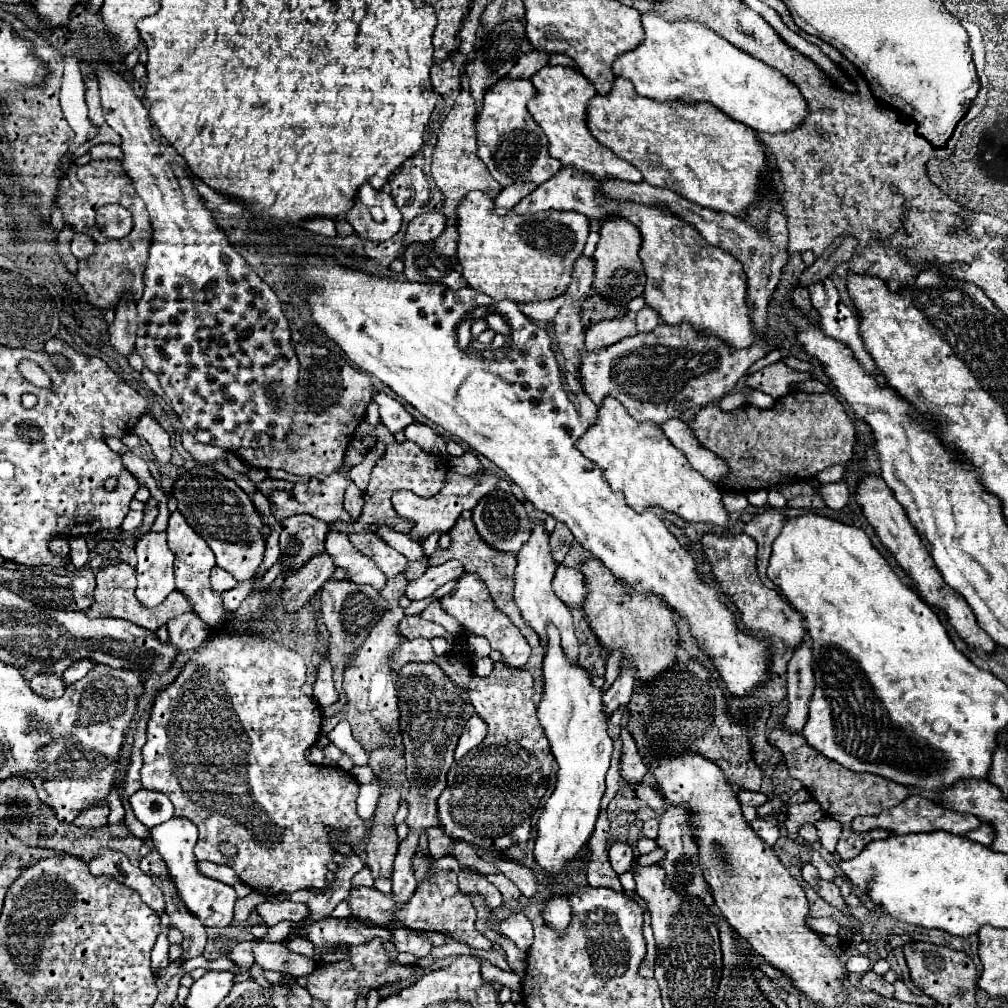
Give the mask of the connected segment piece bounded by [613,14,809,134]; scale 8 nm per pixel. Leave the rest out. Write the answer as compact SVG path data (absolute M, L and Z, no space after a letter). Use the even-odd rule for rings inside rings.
M643 14L643 28L645 28L645 42L637 46L631 52L621 54L613 62L613 72L619 78L629 78L641 96L649 96L655 100L673 100L679 98L683 102L711 102L721 112L725 112L729 118L749 124L757 132L791 132L801 126L801 122L809 116L807 100L801 96L797 86L789 82L781 72L777 72L771 66L765 66L765 62L749 56L747 52L735 48L725 38L717 36L715 32L707 30L703 24L697 24L693 20L679 20L679 22L667 22L657 14Z

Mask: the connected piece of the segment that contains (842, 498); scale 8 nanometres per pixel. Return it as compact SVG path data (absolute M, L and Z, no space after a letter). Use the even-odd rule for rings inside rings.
M845 480L827 484L827 486L821 486L819 492L821 492L823 500L827 500L827 506L833 508L833 510L843 508L847 504L847 500L849 500L849 488L847 488L847 482Z

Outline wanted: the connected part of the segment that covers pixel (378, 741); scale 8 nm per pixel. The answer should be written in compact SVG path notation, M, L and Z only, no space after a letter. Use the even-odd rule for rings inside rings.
M397 574L395 578L387 580L385 588L379 590L379 596L387 602L387 610L383 614L383 618L377 622L377 626L369 632L365 644L359 648L357 652L357 662L355 666L349 666L345 668L345 682L343 682L343 690L347 694L347 706L331 716L331 718L325 718L323 720L323 732L331 732L339 720L347 720L351 724L351 730L353 730L353 736L357 742L361 742L367 750L373 750L373 748L379 748L383 744L389 744L393 746L393 736L397 734L397 728L399 728L399 706L397 698L397 686L395 686L395 680L393 680L393 670L391 670L391 656L393 652L403 644L407 642L405 636L401 636L397 632L397 624L399 620L403 618L403 608L399 606L399 600L405 596L405 588L407 588L407 580L403 574ZM383 726L391 726L389 728L389 734L385 736L383 734Z

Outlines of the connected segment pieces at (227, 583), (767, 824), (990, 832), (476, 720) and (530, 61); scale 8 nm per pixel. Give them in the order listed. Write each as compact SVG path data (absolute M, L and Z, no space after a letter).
M215 566L213 570L211 570L211 588L213 588L213 592L217 592L217 594L221 594L221 592L225 592L225 590L231 590L231 588L235 588L237 586L237 580L229 574L229 572L225 572L223 568L219 568L219 566Z
M755 818L753 822L751 822L751 828L767 842L767 844L775 844L777 840L779 840L779 828L771 822L771 820L763 820L763 818Z
M983 822L981 828L977 828L977 830L973 830L973 832L967 832L965 836L967 836L969 840L973 840L973 842L983 844L983 846L991 846L993 840L995 840L995 830L993 830L991 824Z
M473 716L467 724L465 724L465 730L457 742L457 748L455 748L455 760L461 760L469 750L473 750L475 746L479 746L483 742L487 734L487 724L485 720L481 720L479 716Z
M537 50L521 56L521 60L511 68L511 72L505 76L505 80L527 80L527 78L531 78L535 72L539 72L543 66L547 66L547 58L549 58L549 54L543 54Z

